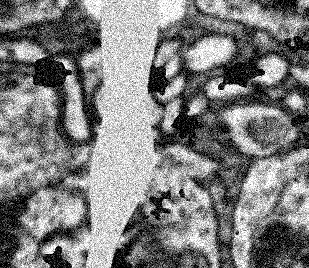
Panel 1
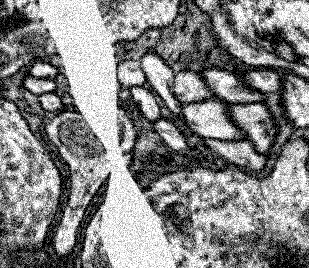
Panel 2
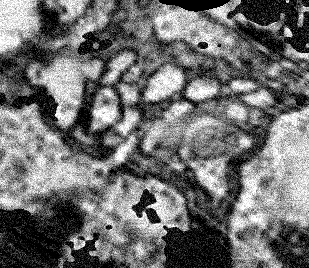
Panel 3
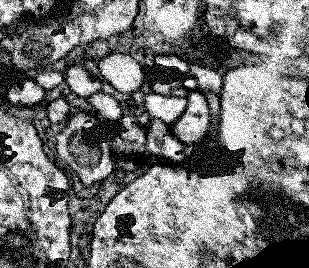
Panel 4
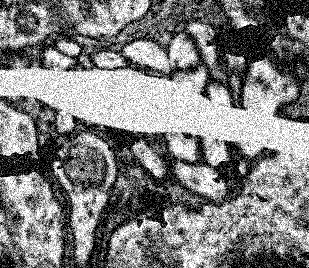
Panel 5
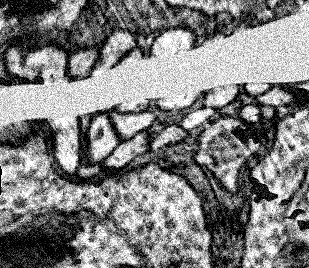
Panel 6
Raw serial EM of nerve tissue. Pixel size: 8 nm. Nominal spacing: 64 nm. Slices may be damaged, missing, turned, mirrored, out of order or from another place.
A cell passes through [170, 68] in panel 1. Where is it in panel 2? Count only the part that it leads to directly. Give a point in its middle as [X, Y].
[187, 87]

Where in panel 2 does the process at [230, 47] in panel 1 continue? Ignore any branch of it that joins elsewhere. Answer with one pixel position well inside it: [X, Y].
[161, 80]

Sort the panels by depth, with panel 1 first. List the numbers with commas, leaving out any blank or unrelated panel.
1, 4, 6, 3, 5, 2

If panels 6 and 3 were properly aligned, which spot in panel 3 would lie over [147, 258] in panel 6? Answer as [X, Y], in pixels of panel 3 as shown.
[132, 246]

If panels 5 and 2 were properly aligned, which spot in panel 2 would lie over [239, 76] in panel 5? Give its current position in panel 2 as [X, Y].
[266, 88]

